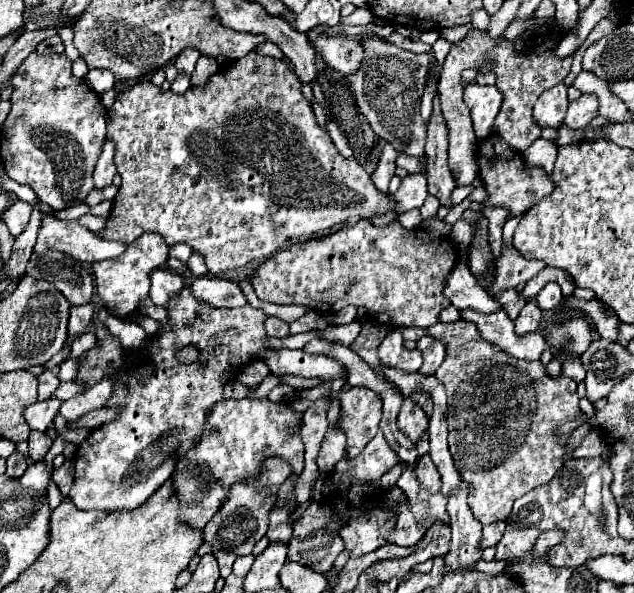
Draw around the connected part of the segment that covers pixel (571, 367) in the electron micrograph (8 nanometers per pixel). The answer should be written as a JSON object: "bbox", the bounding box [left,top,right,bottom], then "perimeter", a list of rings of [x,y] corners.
{"bbox":[562,358,584,382],"perimeter":[[[566,358],[562,364],[562,374],[568,374],[576,382],[584,382],[584,368],[580,358]]]}

